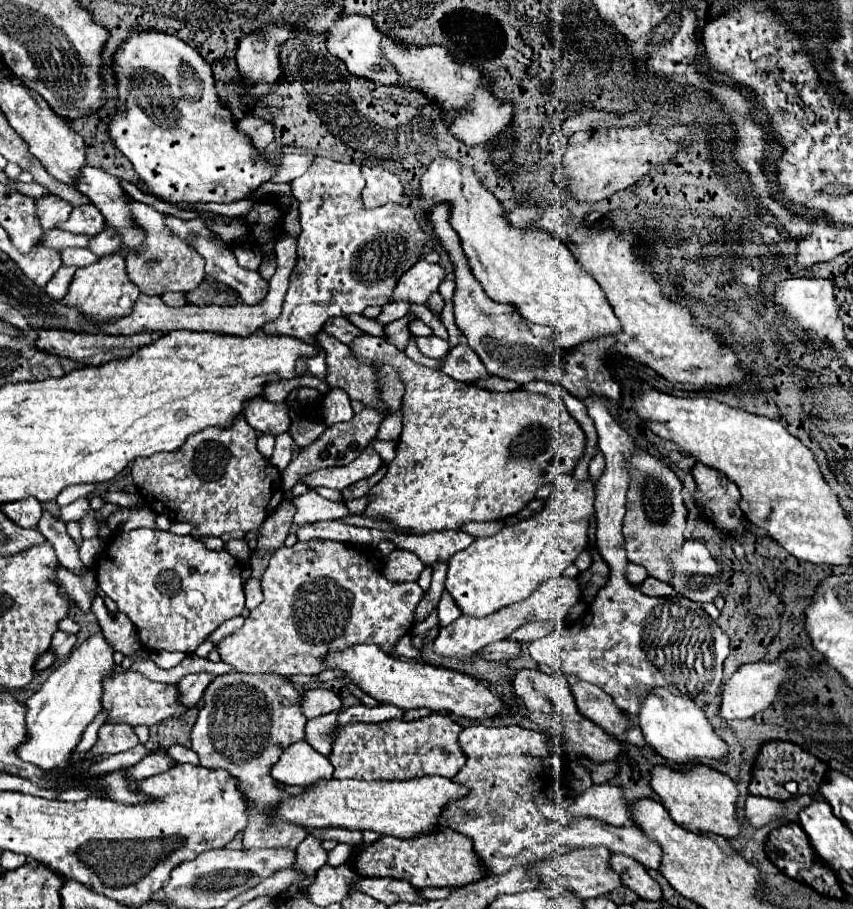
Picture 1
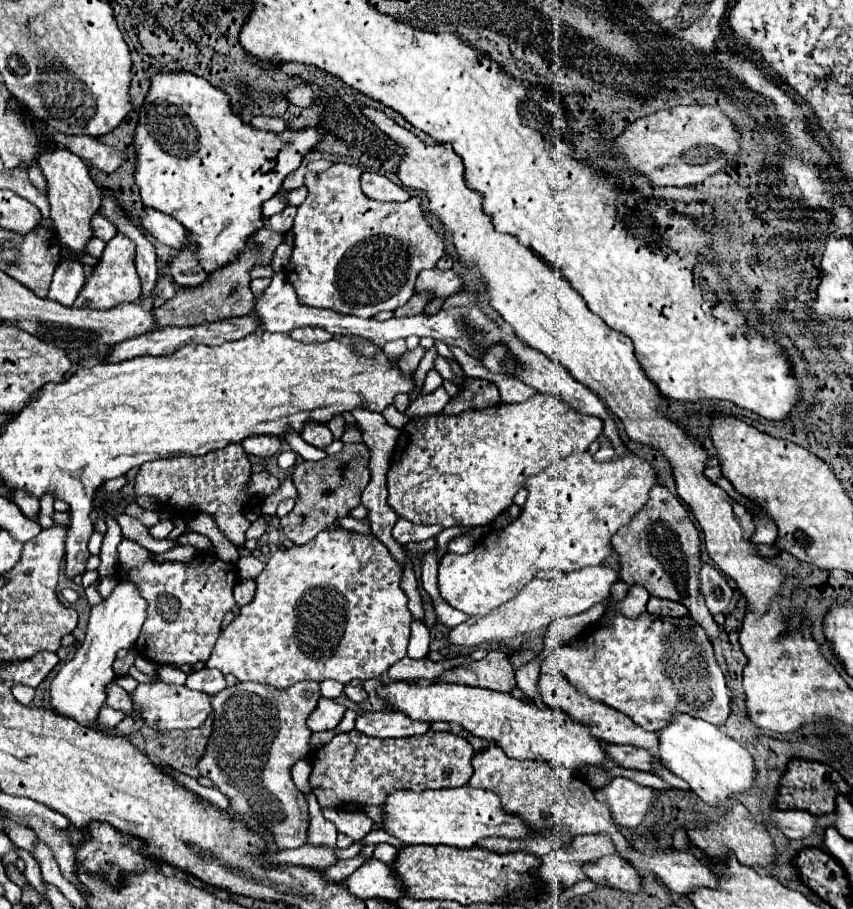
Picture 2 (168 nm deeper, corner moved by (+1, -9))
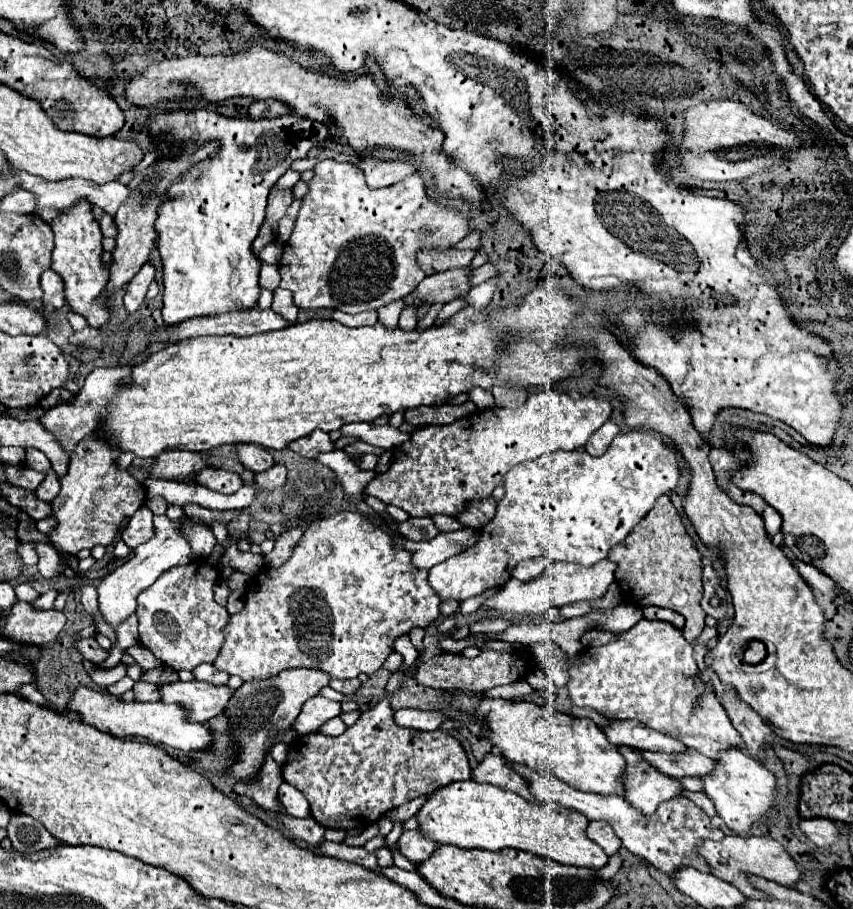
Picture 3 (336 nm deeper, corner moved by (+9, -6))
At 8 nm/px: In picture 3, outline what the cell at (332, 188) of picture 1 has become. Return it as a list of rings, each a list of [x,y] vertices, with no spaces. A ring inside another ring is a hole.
[[[327,159],[315,165],[313,179],[307,185],[309,191],[301,199],[293,235],[285,243],[285,251],[279,261],[279,285],[291,291],[299,309],[323,307],[345,313],[377,311],[379,307],[409,295],[413,287],[417,287],[417,283],[425,277],[425,273],[415,263],[417,251],[445,251],[469,233],[467,213],[457,213],[445,205],[439,205],[437,201],[431,201],[425,191],[425,181],[419,173],[413,173],[401,183],[389,185],[385,189],[369,189],[355,165]]]

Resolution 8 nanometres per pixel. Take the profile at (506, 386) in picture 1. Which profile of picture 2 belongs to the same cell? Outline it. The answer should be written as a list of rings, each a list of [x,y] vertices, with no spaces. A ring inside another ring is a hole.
[[[465,378],[465,388],[461,388],[461,392],[455,398],[451,398],[441,412],[455,416],[465,410],[483,410],[495,404],[499,404],[499,390],[493,382]]]

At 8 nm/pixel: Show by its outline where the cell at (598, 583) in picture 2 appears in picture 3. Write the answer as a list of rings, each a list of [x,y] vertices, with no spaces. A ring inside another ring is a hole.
[[[603,559],[591,567],[577,567],[573,563],[553,563],[549,565],[547,571],[543,571],[537,579],[533,581],[519,581],[515,577],[511,577],[493,597],[489,597],[479,611],[497,611],[501,615],[519,615],[519,617],[537,617],[543,615],[549,607],[563,607],[575,601],[591,601],[601,597],[607,587],[613,583],[613,571],[615,571],[615,563],[611,563],[609,559]]]

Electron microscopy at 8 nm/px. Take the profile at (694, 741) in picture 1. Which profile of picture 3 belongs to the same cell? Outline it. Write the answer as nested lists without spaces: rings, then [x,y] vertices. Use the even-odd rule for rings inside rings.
[[[729,747],[719,753],[715,767],[709,775],[701,777],[703,793],[713,801],[717,815],[725,821],[725,825],[739,835],[757,835],[757,821],[763,821],[773,807],[775,797],[775,777],[765,769],[757,759],[745,755],[741,749]]]

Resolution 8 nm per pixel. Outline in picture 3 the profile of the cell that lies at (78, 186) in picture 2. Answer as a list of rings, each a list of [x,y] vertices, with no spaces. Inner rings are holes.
[[[79,199],[69,209],[61,211],[53,221],[51,229],[55,233],[55,249],[53,249],[53,263],[51,269],[57,271],[65,281],[65,295],[67,303],[75,313],[87,317],[89,325],[101,327],[109,319],[107,297],[103,289],[109,281],[109,271],[101,263],[101,229],[91,213],[91,203],[87,199]]]

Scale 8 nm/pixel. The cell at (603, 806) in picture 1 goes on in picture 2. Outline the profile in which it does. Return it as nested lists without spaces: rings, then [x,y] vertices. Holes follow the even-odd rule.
[[[613,778],[607,786],[597,790],[597,800],[607,802],[613,822],[627,828],[637,828],[659,790],[641,786],[629,778]]]

